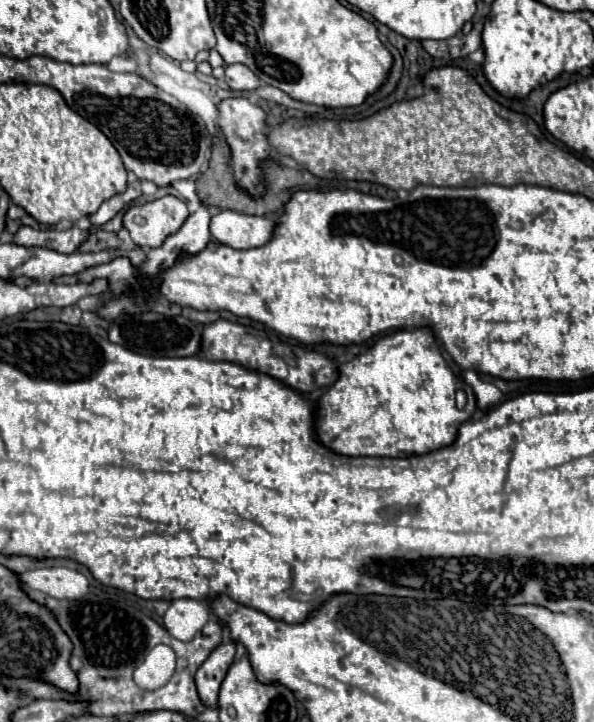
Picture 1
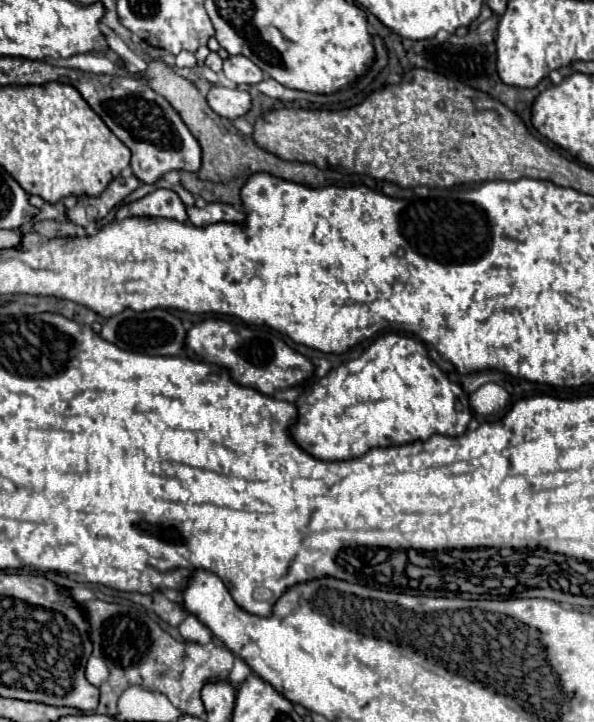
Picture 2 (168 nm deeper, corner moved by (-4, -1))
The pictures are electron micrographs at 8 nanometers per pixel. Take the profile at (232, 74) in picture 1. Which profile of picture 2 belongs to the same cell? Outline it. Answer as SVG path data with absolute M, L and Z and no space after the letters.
M229 56L223 60L223 74L235 84L257 84L265 78L259 66L243 56Z

